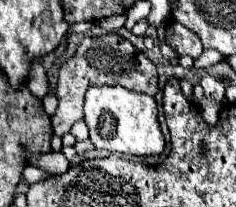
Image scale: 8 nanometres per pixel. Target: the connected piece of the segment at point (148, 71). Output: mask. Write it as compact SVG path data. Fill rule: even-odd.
M116 32L98 36L98 38L84 38L76 50L76 54L60 68L58 84L56 84L56 98L58 110L52 116L52 128L56 136L64 136L70 126L84 118L84 94L90 86L124 86L132 92L142 92L154 96L158 92L158 72L152 60L146 58L132 42L122 38Z

